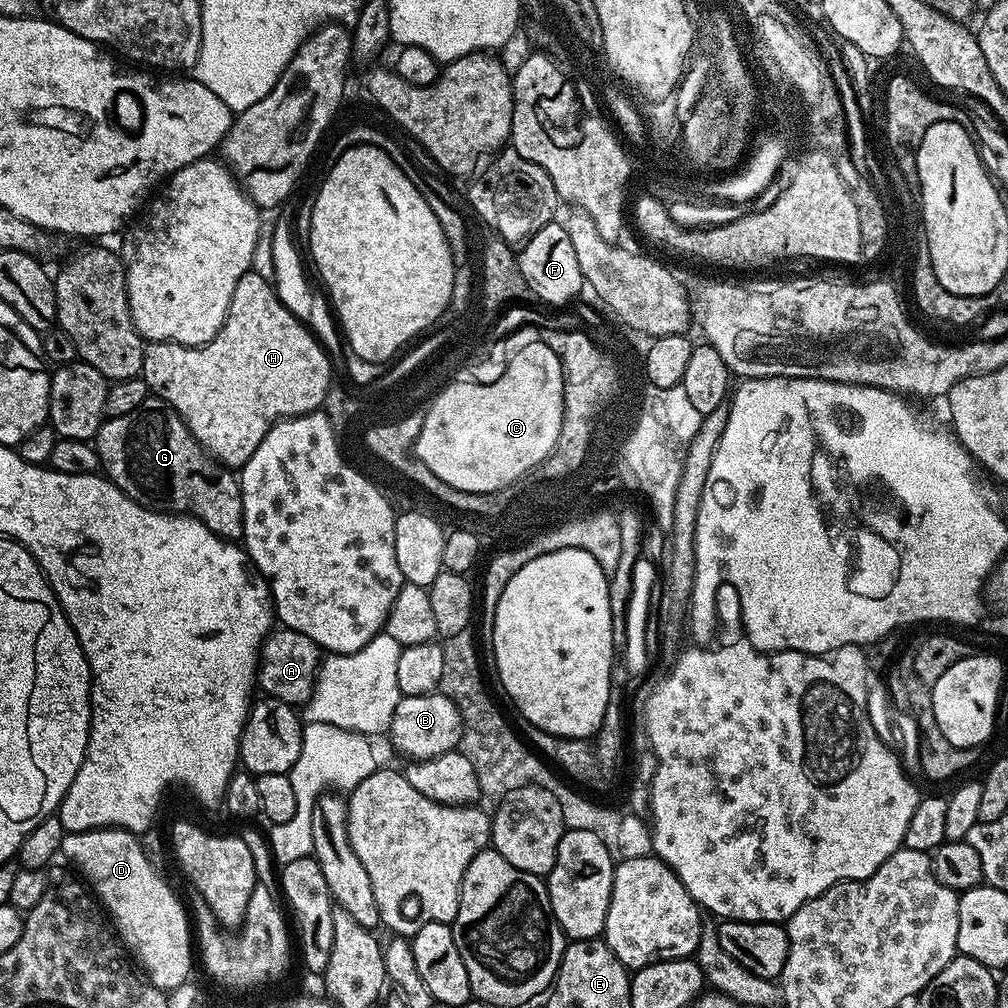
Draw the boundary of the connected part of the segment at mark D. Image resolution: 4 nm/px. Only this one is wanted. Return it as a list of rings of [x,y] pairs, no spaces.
[[[97,828],[91,832],[70,832],[65,835],[60,852],[62,856],[73,860],[80,867],[79,875],[87,881],[90,888],[92,883],[91,891],[106,909],[125,949],[134,956],[136,952],[135,959],[137,961],[140,959],[144,963],[142,972],[146,979],[154,986],[173,990],[189,979],[188,971],[192,968],[194,936],[190,931],[190,916],[186,908],[180,905],[179,898],[172,893],[171,886],[156,873],[156,868],[148,861],[143,846],[136,840],[139,839],[133,833],[125,832],[122,828]]]

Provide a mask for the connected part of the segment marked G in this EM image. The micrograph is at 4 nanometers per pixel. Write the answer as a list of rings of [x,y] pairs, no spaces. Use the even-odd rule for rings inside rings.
[[[149,394],[137,409],[130,411],[128,414],[122,414],[121,417],[107,417],[104,422],[107,424],[108,428],[102,428],[104,432],[101,432],[100,429],[98,429],[95,434],[95,436],[100,439],[100,444],[95,447],[95,450],[98,454],[104,452],[104,458],[100,461],[100,468],[102,469],[103,475],[111,480],[112,483],[117,484],[128,497],[138,501],[139,504],[143,504],[145,508],[155,508],[169,514],[184,514],[184,504],[192,504],[192,511],[190,511],[188,515],[194,516],[196,519],[203,522],[211,532],[215,532],[216,535],[223,536],[232,542],[239,541],[241,537],[243,537],[244,507],[242,506],[242,494],[240,493],[239,496],[236,496],[236,493],[240,491],[239,479],[237,479],[229,469],[221,466],[205,452],[203,446],[192,436],[192,431],[184,425],[184,419],[182,419],[165,400]]]

